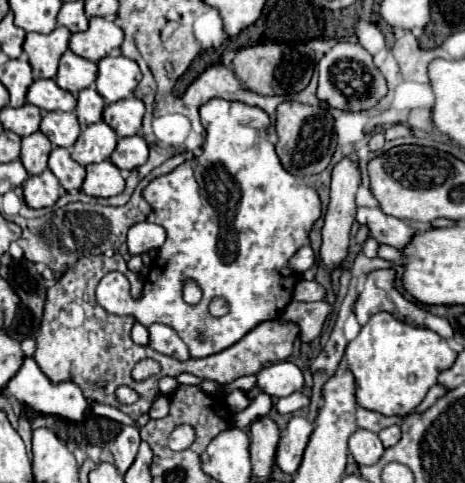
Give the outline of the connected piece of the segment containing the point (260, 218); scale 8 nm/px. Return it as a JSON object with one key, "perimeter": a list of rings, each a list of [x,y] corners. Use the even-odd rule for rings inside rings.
{"perimeter":[[[211,98],[199,108],[199,116],[207,130],[201,156],[183,162],[165,176],[153,178],[143,190],[143,198],[155,212],[155,222],[167,230],[167,240],[149,266],[141,298],[131,298],[129,282],[119,272],[109,272],[97,286],[97,302],[107,312],[133,316],[143,326],[155,322],[171,326],[187,345],[192,358],[217,354],[239,342],[257,324],[283,314],[293,298],[297,282],[297,274],[289,268],[289,258],[303,244],[309,244],[309,230],[321,216],[321,202],[315,188],[299,184],[297,178],[281,166],[275,144],[267,140],[271,118],[261,108],[237,100]],[[187,280],[193,280],[203,290],[203,298],[197,306],[189,306],[183,300]],[[215,296],[225,298],[229,304],[229,312],[223,318],[213,318],[207,310]]]}

